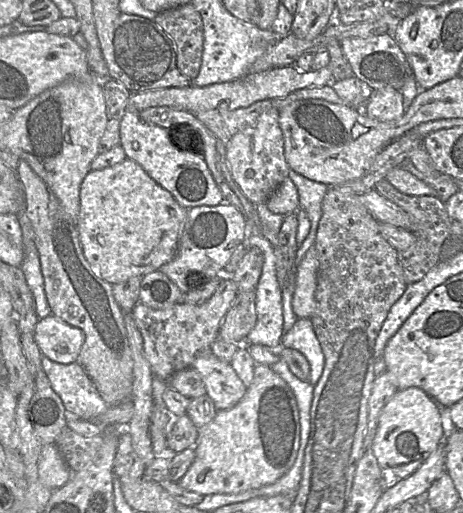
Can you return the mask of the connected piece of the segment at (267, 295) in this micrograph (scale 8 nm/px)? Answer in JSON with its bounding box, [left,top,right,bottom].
[247,233,283,350]

